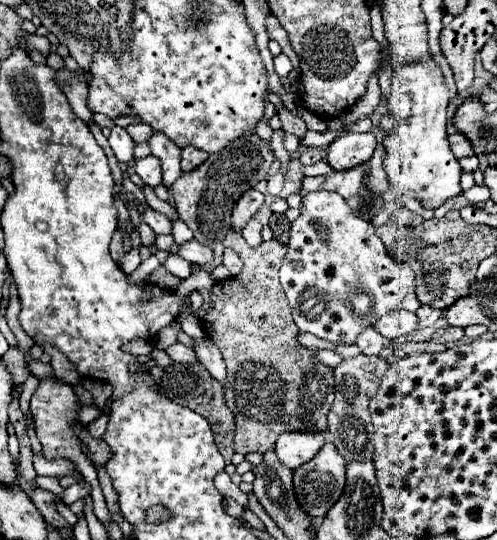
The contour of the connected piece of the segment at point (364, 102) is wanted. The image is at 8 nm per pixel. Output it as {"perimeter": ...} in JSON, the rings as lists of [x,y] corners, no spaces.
{"perimeter":[[[374,72],[370,76],[370,80],[368,80],[368,92],[364,94],[364,98],[362,98],[360,102],[356,102],[354,108],[350,108],[350,112],[346,112],[346,114],[340,116],[342,122],[344,122],[344,126],[348,128],[350,122],[354,122],[354,120],[358,120],[358,118],[366,118],[366,116],[378,106],[380,98],[382,98],[382,96],[380,96],[380,86],[378,86],[378,76],[376,72]]]}

